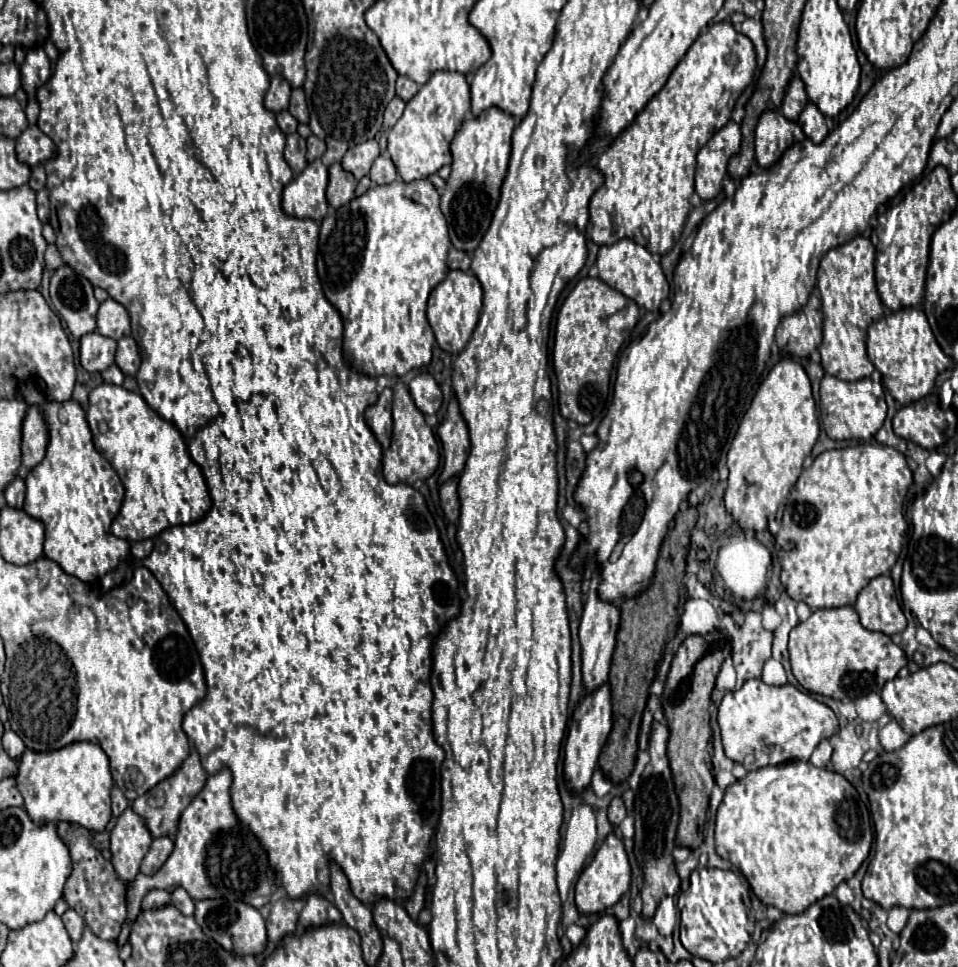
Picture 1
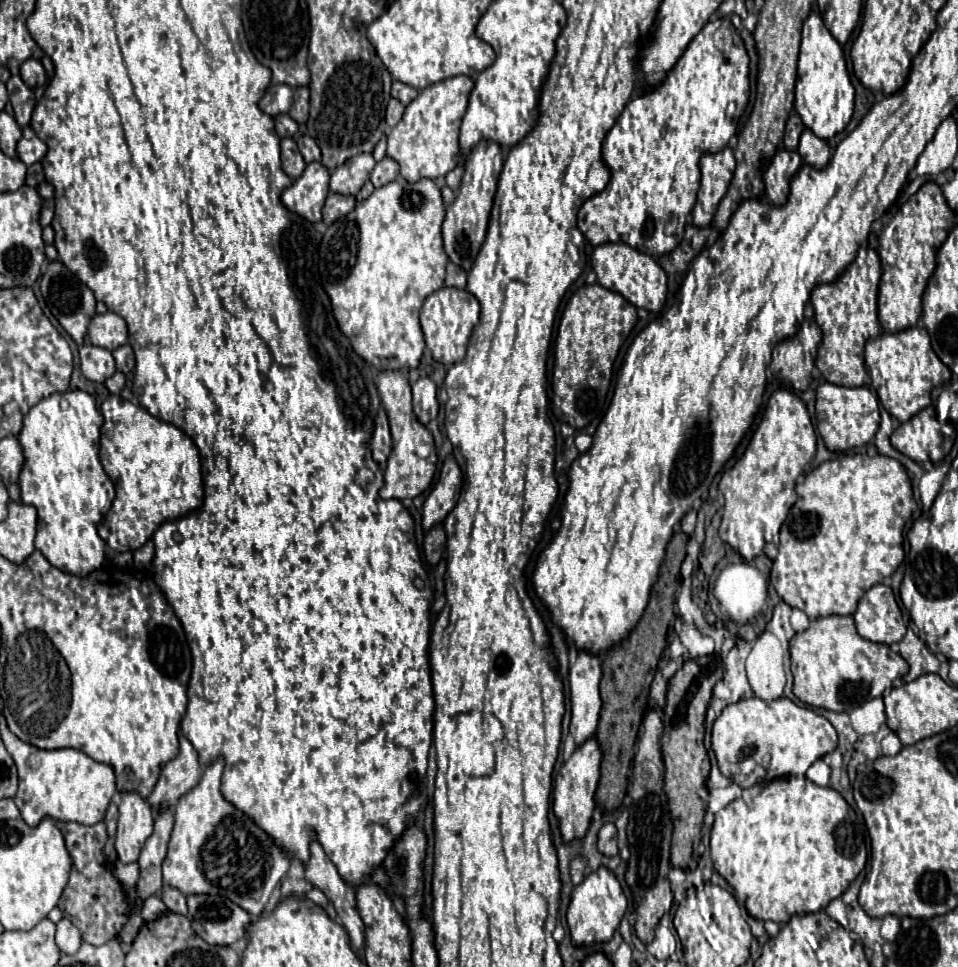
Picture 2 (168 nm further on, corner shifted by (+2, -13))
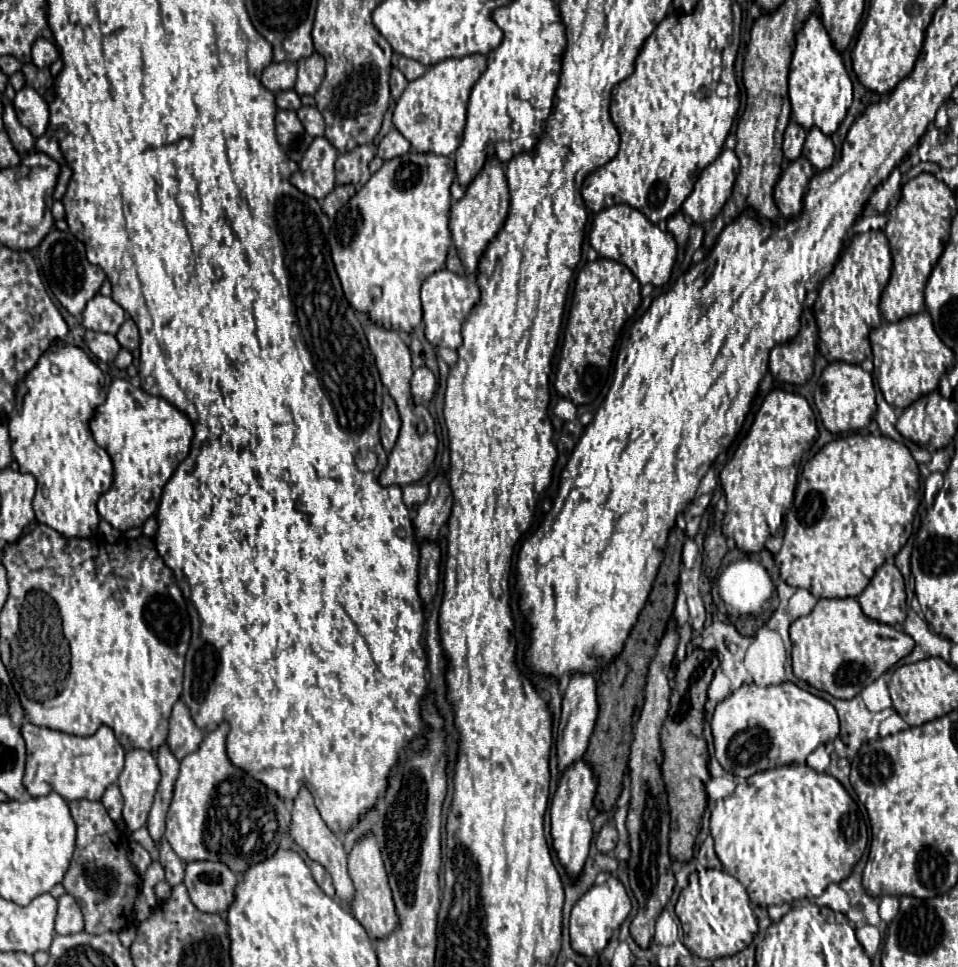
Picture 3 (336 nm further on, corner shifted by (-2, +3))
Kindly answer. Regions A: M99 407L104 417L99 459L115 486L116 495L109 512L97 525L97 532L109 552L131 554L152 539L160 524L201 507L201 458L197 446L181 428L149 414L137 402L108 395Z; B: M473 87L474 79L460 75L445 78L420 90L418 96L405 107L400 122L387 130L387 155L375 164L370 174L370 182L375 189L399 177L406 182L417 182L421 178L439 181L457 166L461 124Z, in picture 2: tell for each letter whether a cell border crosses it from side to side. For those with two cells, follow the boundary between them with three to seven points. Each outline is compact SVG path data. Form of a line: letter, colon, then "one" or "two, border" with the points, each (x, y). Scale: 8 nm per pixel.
A: one
B: two, border (386, 156), (392, 157), (397, 162), (400, 176)

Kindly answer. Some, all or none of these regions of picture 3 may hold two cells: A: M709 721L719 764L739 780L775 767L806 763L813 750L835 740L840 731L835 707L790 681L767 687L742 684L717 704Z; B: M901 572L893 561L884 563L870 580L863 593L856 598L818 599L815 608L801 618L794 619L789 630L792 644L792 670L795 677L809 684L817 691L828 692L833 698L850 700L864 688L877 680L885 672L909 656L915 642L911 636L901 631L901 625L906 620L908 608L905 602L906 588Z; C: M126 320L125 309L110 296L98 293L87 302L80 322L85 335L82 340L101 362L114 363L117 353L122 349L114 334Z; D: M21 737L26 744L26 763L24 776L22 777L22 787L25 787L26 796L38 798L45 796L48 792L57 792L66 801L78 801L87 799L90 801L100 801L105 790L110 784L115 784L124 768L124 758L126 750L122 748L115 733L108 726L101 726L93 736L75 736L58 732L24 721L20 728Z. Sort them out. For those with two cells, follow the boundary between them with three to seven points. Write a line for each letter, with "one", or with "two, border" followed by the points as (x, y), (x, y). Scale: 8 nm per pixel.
A: one
B: two, border (857, 598), (860, 608), (870, 618), (898, 627)
C: two, border (84, 330), (93, 329), (113, 335)
D: one

